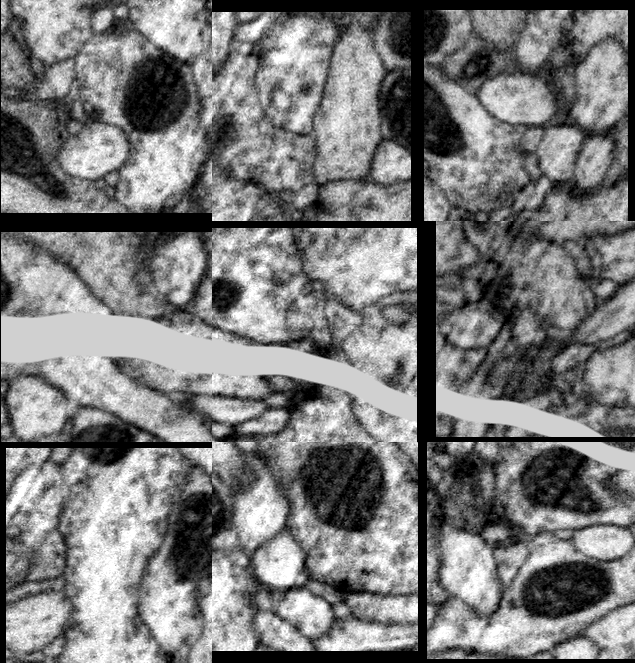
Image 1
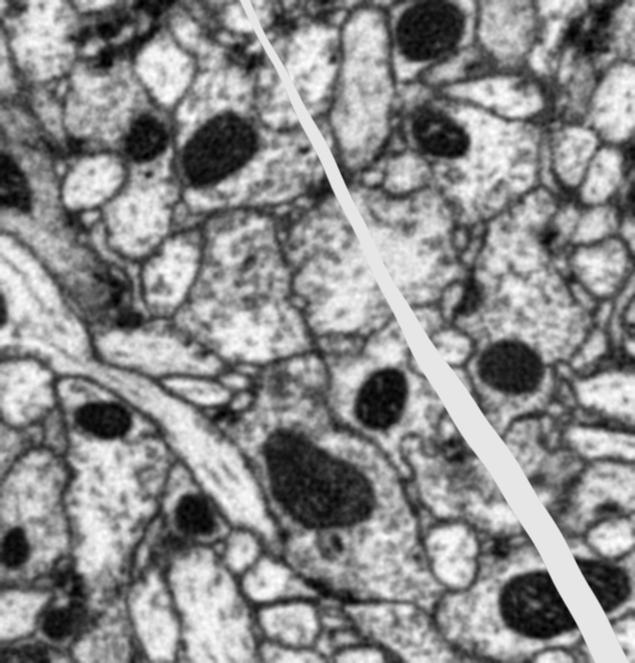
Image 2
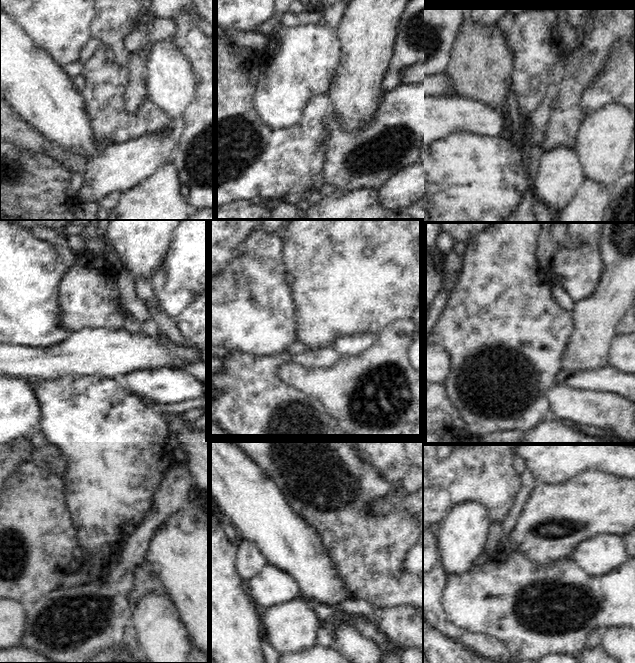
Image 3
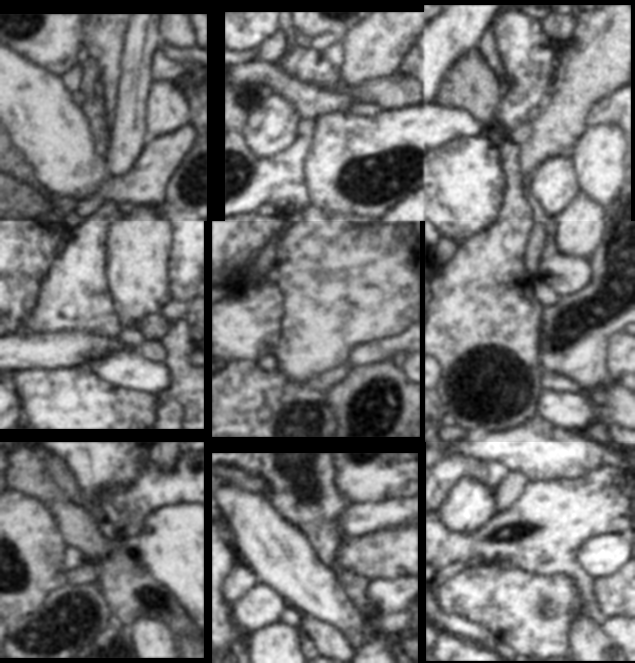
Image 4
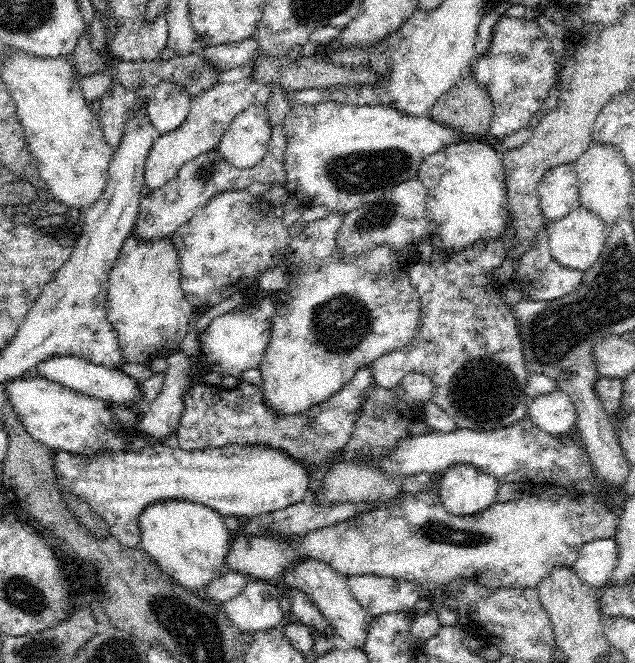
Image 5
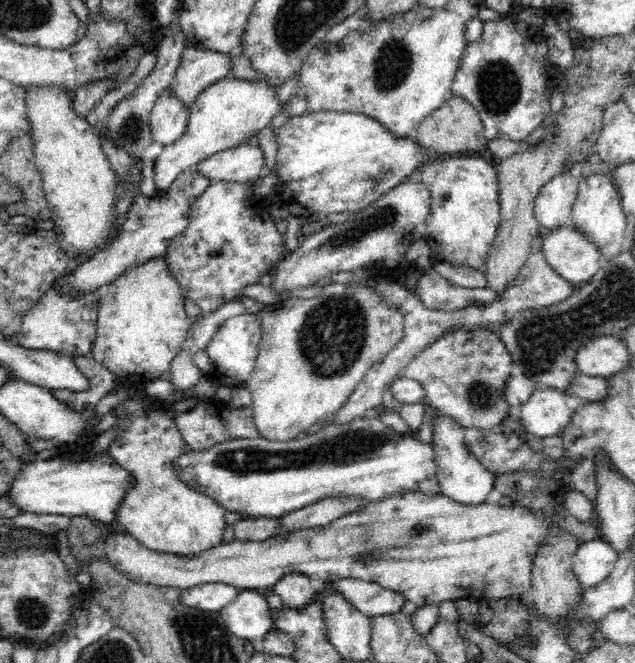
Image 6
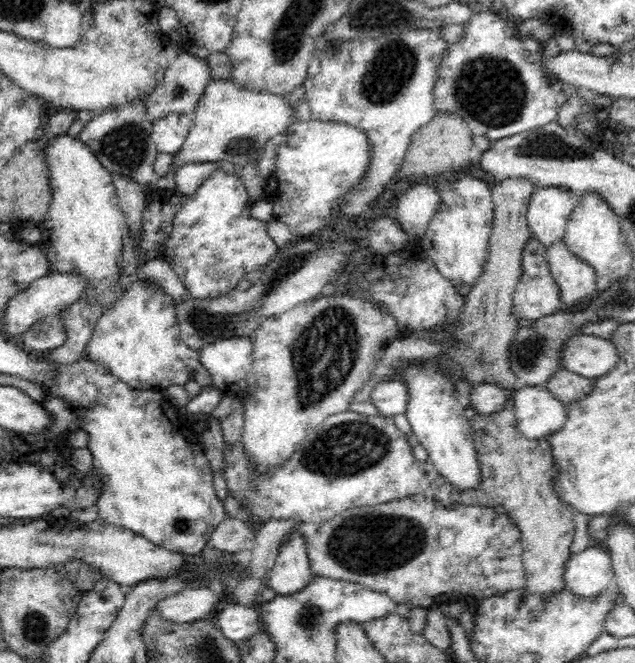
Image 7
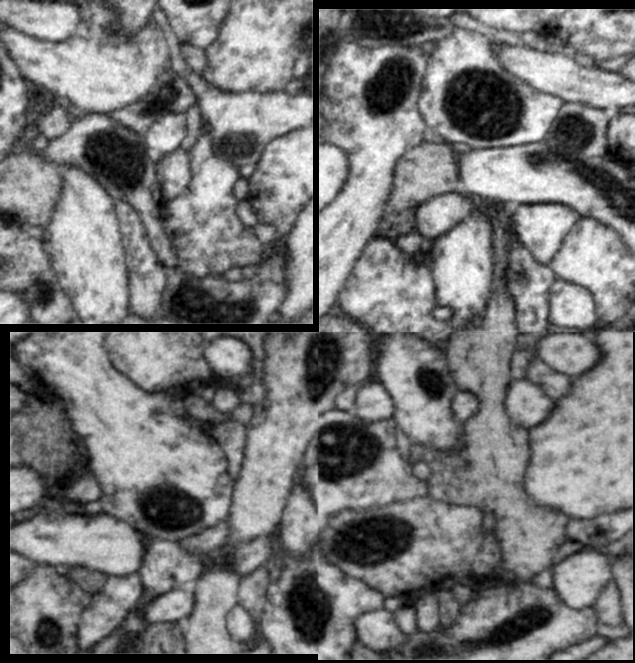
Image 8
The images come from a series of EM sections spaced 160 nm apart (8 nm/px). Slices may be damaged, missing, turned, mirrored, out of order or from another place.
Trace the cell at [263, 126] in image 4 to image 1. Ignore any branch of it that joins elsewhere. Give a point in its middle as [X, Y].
[294, 56]

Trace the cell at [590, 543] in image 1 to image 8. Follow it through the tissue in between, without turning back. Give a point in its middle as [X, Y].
[579, 579]

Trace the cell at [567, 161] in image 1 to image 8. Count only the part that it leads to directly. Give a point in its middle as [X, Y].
[541, 228]

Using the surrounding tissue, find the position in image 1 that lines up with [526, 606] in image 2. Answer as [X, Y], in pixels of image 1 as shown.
[539, 600]

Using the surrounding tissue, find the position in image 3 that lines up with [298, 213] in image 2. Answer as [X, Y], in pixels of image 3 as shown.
[312, 205]

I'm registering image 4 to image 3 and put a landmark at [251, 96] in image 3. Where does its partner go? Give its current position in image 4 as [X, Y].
[258, 112]

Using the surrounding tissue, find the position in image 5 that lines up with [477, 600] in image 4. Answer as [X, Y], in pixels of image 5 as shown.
[475, 603]

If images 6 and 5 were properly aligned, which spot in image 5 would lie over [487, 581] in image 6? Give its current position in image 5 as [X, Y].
[487, 581]

